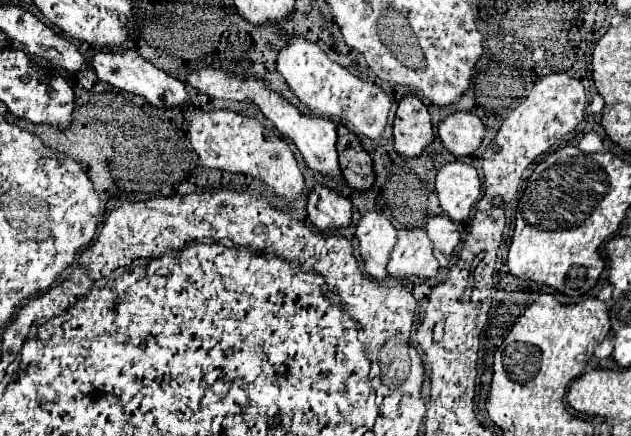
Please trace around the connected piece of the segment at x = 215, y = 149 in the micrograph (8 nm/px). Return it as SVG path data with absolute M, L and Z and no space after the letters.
M199 111L187 117L191 147L199 155L203 167L221 169L227 173L247 173L267 183L277 197L295 201L303 189L303 175L297 167L295 155L287 141L273 129L267 129L253 117L239 115L235 111Z

